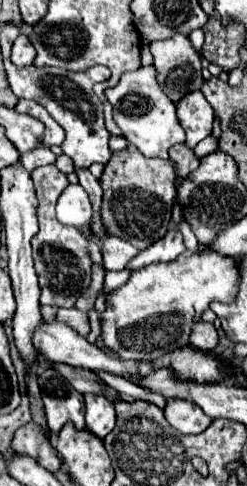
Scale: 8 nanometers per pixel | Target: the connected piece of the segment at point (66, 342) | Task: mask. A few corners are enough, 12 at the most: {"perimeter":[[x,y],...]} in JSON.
{"perimeter":[[58,321],[42,323],[32,337],[34,349],[48,361],[130,371],[138,363],[122,361],[90,345]]}

